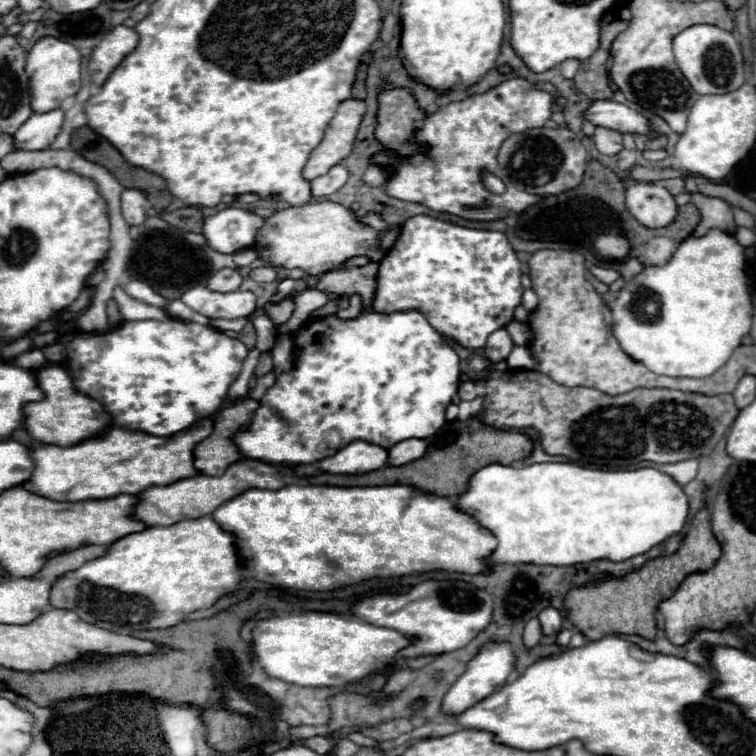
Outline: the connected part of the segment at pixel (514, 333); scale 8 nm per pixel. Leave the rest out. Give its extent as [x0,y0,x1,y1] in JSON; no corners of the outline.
[508,324,532,346]

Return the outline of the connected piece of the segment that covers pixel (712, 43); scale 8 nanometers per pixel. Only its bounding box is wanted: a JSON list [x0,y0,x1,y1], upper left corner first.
[674,26,744,94]

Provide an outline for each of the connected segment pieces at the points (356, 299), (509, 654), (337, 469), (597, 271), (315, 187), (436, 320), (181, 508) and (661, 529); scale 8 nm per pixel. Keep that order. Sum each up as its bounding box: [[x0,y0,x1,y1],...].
[[336,294,362,318],[442,642,516,714],[320,440,388,474],[590,266,620,284],[310,164,346,198],[372,216,524,350],[132,458,284,526],[456,461,688,566]]

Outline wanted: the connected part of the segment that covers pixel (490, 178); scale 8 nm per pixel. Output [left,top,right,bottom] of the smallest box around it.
[482,170,504,194]

